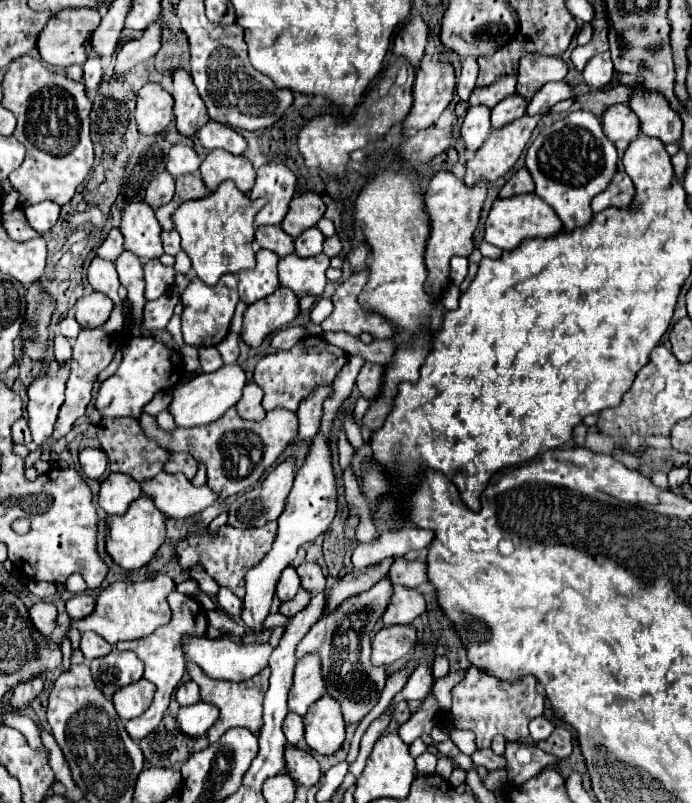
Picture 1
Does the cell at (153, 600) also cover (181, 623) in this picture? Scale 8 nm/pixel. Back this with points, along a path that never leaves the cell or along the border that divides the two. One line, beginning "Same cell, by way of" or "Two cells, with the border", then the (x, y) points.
Two cells, with the border (115, 645), (121, 641), (145, 638), (153, 634), (158, 628), (168, 624), (171, 620), (171, 610), (167, 597), (170, 592), (176, 589)

